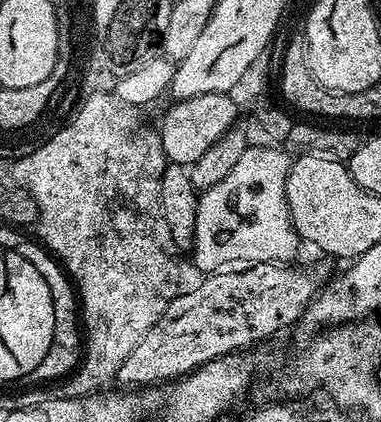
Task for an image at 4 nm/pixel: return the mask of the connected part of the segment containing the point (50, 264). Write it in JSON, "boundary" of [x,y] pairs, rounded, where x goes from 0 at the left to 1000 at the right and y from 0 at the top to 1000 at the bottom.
{"boundary":[[[100,569],[55,573],[45,581],[45,597],[55,614],[76,614],[76,623],[97,633],[97,645],[129,680],[134,701],[134,820],[113,841],[108,874],[113,872],[113,884],[123,893],[173,896],[213,853],[213,725],[202,711],[202,687],[165,630]]]}

